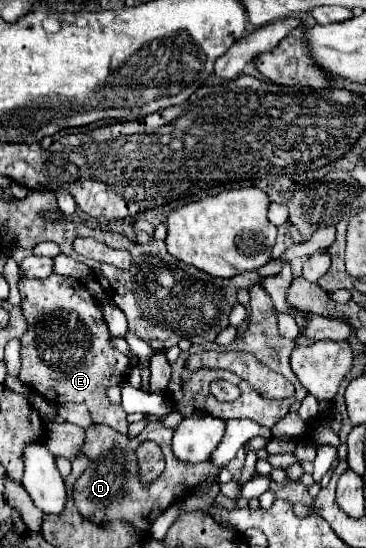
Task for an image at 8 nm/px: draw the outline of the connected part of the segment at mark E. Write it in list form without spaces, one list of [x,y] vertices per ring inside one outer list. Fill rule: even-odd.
[[[60,275],[22,279],[18,289],[22,297],[20,307],[30,323],[22,337],[20,381],[30,383],[28,387],[52,405],[86,403],[94,423],[128,433],[126,413],[118,405],[110,405],[104,395],[106,387],[124,381],[128,357],[112,345],[110,331],[102,317],[102,307],[96,299],[78,279]]]

